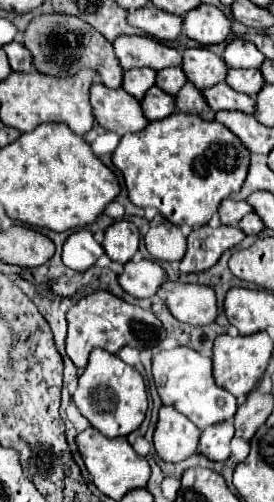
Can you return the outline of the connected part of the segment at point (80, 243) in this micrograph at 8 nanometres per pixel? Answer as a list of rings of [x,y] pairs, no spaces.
[[[84,228],[68,236],[62,252],[62,262],[76,272],[86,272],[90,266],[96,264],[96,260],[102,254],[104,254],[102,244],[98,244],[92,232]]]

